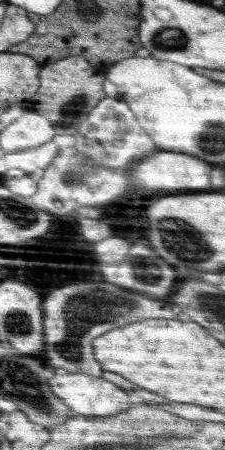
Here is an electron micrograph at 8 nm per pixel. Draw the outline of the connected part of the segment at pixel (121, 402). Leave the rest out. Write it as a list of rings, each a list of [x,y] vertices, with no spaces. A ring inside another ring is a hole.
[[[59,373],[61,375],[52,377],[55,379],[53,393],[71,409],[73,415],[109,417],[131,407],[129,394],[113,387],[113,383],[107,383],[102,377]]]

